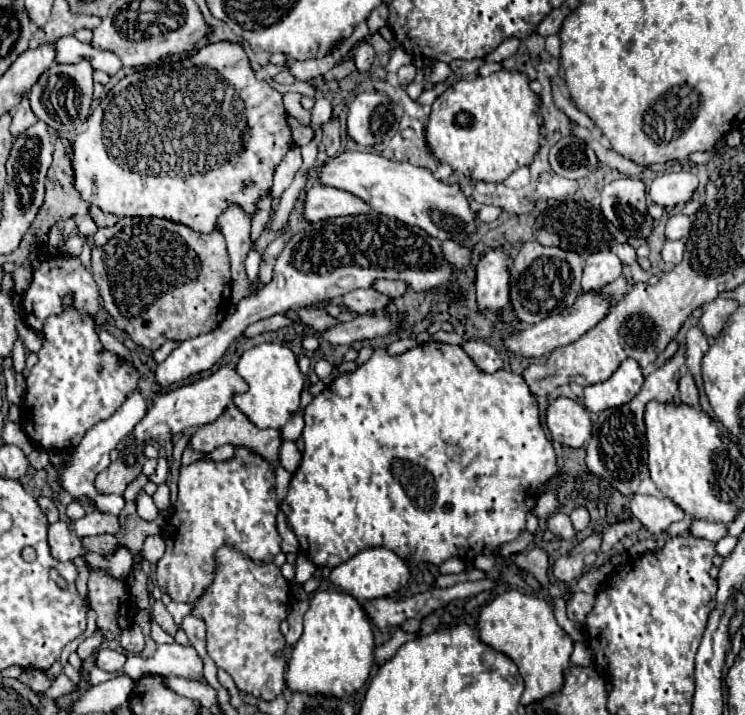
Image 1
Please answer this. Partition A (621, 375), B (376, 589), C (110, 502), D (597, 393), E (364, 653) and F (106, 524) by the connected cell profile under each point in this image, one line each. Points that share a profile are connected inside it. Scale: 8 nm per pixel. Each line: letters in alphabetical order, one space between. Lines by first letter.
A D
B
C
E
F

